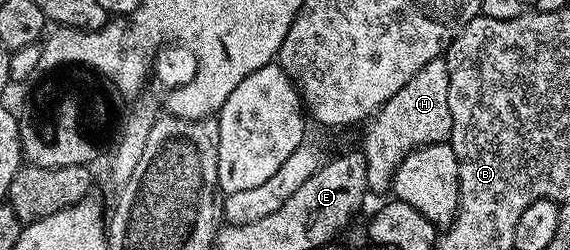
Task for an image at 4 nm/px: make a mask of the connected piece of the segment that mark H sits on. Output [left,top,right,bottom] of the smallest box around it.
[363,56,453,194]

